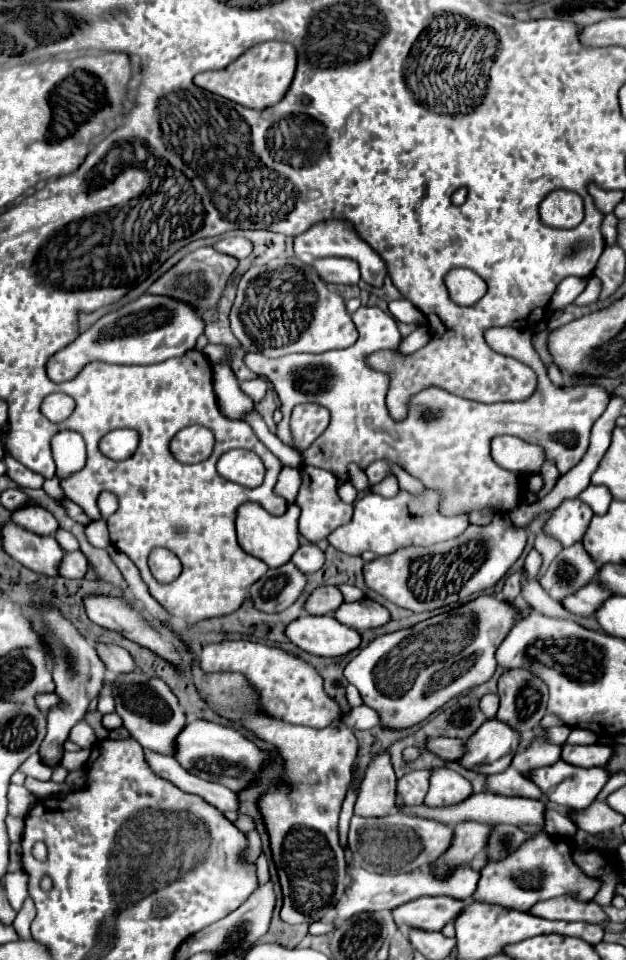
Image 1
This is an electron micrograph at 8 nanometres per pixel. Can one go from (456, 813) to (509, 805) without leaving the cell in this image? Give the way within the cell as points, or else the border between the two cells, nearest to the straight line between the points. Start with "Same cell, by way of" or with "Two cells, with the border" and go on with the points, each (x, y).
Same cell, by way of (483, 805)

